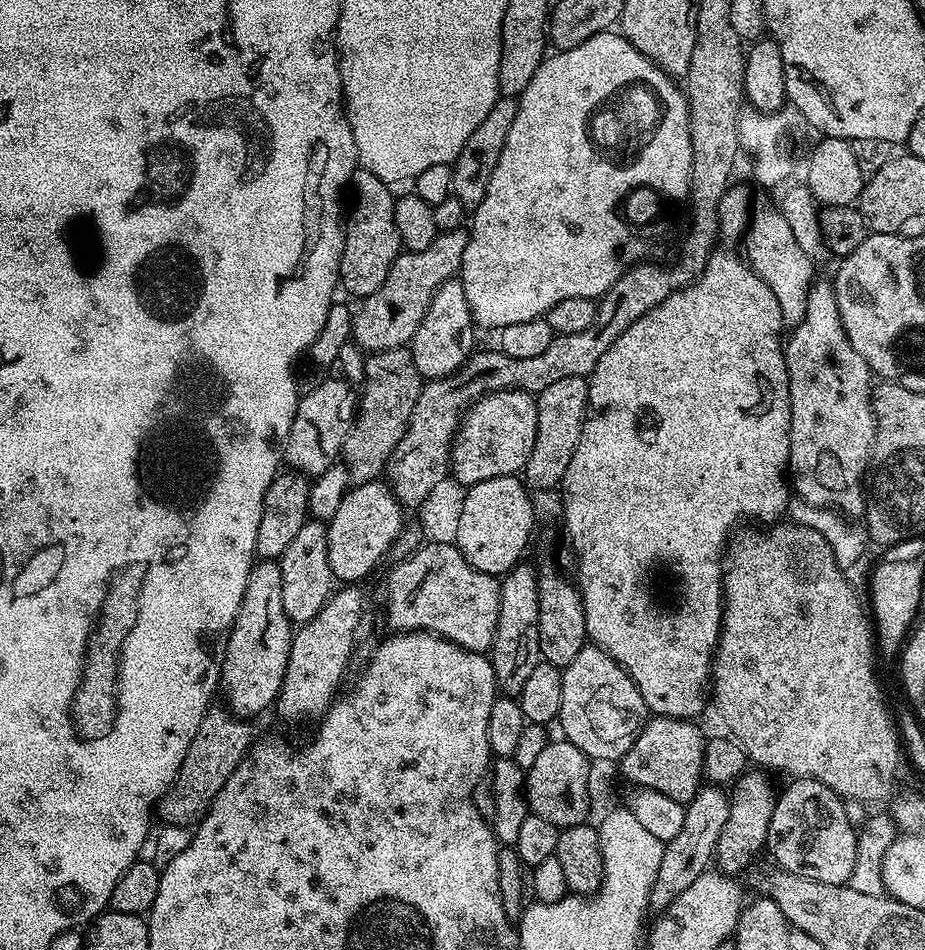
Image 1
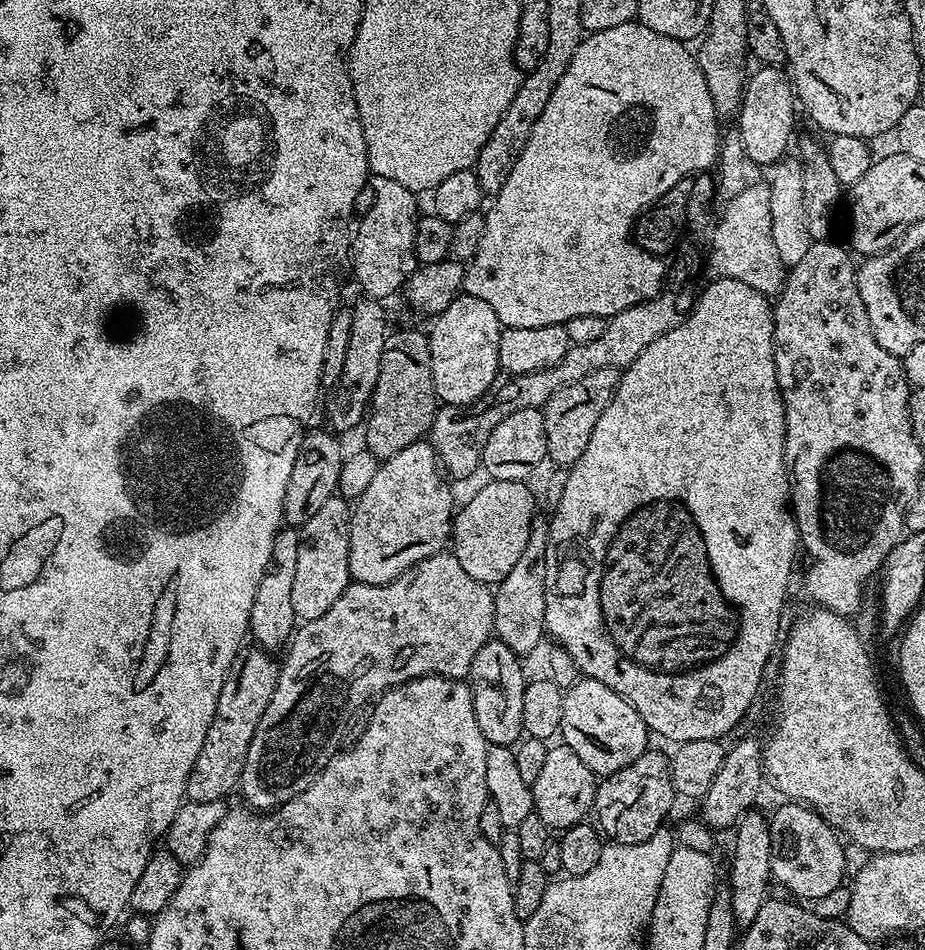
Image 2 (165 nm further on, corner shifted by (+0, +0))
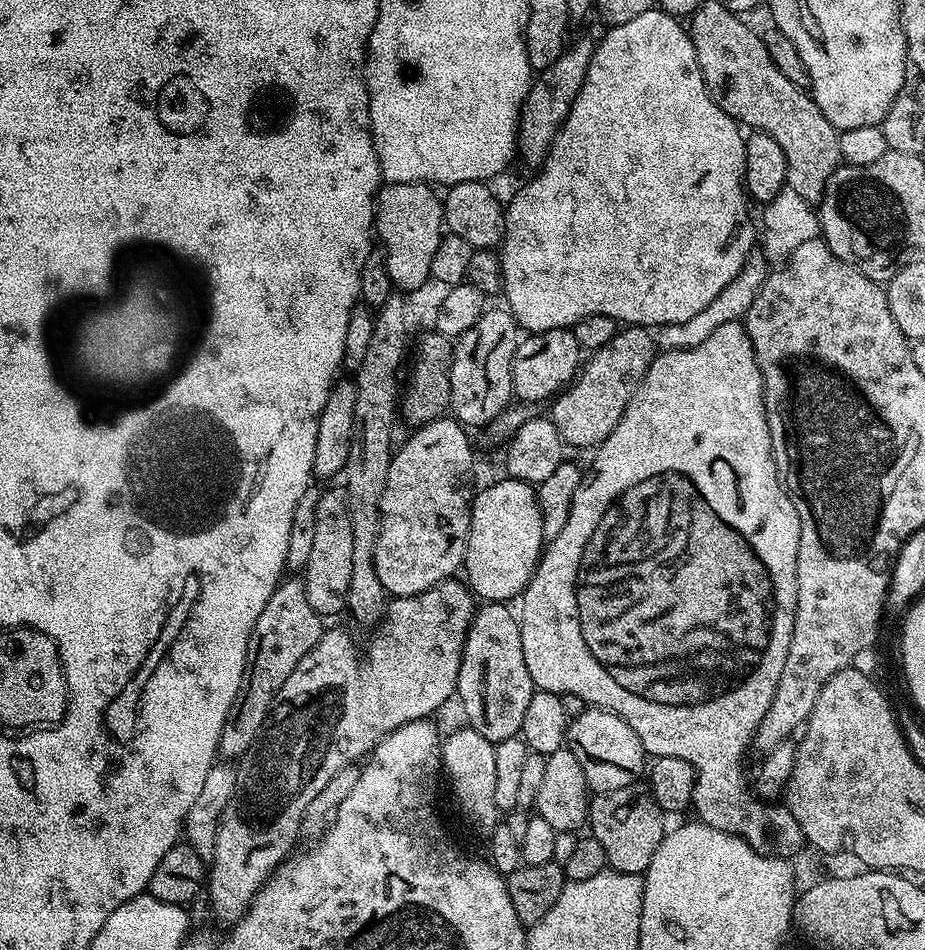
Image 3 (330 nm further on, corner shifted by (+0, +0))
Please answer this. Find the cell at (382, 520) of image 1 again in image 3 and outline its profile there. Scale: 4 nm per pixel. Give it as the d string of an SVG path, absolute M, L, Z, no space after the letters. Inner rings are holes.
M441 418L429 424L421 424L413 432L416 433L401 448L399 445L392 453L392 461L389 464L385 489L382 490L380 533L378 534L378 542L374 550L374 570L378 570L378 578L382 581L384 591L392 598L397 596L413 596L419 592L430 590L435 584L441 584L444 580L453 579L461 571L464 563L464 551L468 549L468 531L470 530L470 514L472 513L472 497L474 495L472 481L474 454L472 454L472 444L468 441L467 434L469 435L469 433L466 431L465 425L455 418Z

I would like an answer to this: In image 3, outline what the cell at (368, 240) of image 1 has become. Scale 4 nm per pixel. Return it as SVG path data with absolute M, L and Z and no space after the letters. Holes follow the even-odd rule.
M385 183L376 194L374 236L384 253L393 289L404 294L418 290L431 277L430 262L434 262L438 242L446 232L444 206L436 192L435 187L426 184Z

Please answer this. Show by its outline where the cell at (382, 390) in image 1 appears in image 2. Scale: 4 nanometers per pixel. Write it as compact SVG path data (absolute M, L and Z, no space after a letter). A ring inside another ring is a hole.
M404 328L401 332L393 331L386 338L386 346L382 346L382 362L378 370L378 382L372 391L370 407L363 421L363 447L368 449L380 462L389 460L398 450L406 450L406 446L423 441L427 437L436 417L438 401L436 387L430 370L430 342L423 331L415 332L412 328Z

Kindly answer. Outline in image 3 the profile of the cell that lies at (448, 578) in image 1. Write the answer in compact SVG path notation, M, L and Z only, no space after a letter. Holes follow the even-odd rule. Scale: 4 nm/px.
M459 579L444 580L441 584L435 584L430 590L419 592L413 596L397 596L387 605L383 620L380 621L376 632L372 636L372 641L364 648L364 656L360 653L358 645L352 641L352 636L348 632L343 632L340 628L329 627L318 642L318 646L314 646L314 650L310 650L310 654L306 654L306 658L302 658L302 662L298 662L298 666L294 666L294 670L290 674L290 678L286 678L286 682L282 686L279 697L272 706L272 713L268 716L266 727L260 731L252 749L249 750L246 758L241 759L238 764L236 774L236 795L232 798L232 803L224 812L223 818L218 826L218 834L214 842L214 854L210 861L210 867L206 872L206 896L208 892L208 900L212 903L212 912L220 920L228 920L227 922L235 922L241 920L246 909L252 905L254 897L260 893L260 888L272 877L272 873L289 859L290 853L293 851L292 843L301 835L300 823L303 815L310 802L318 797L318 794L325 789L327 782L338 770L342 770L347 764L355 764L363 761L365 757L371 753L376 744L382 737L388 736L394 730L398 730L398 726L402 726L406 722L414 722L415 720L427 720L436 712L448 699L456 696L456 683L458 682L458 670L462 666L462 654L464 653L464 643L468 637L468 631L472 625L472 617L474 615L474 596L471 591L463 583L459 584Z

